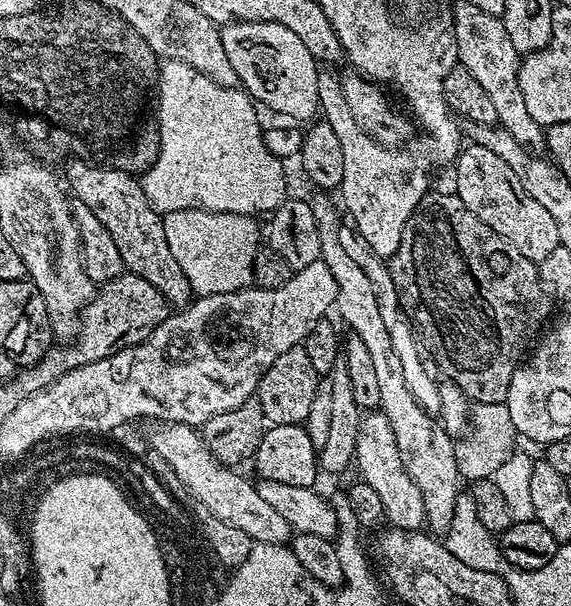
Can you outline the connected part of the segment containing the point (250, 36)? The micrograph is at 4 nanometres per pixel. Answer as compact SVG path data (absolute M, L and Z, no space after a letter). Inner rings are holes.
M231 22L220 30L220 36L226 60L230 60L239 85L249 98L261 107L269 106L276 114L289 114L292 118L311 119L311 114L319 111L317 60L290 28L273 22Z

